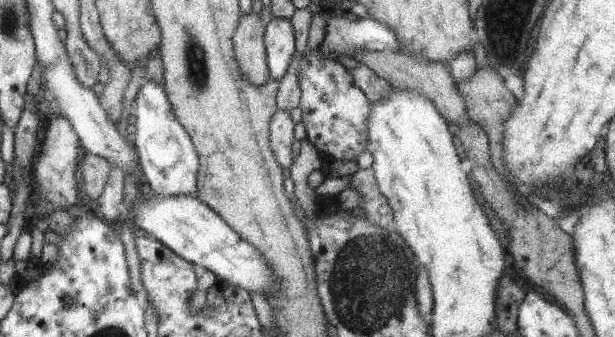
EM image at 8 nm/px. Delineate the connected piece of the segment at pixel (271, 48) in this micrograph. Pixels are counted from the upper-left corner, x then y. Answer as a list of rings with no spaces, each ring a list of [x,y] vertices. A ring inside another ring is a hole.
[[[271,18],[264,34],[266,60],[270,80],[281,80],[293,62],[296,40],[291,22],[283,18]]]

